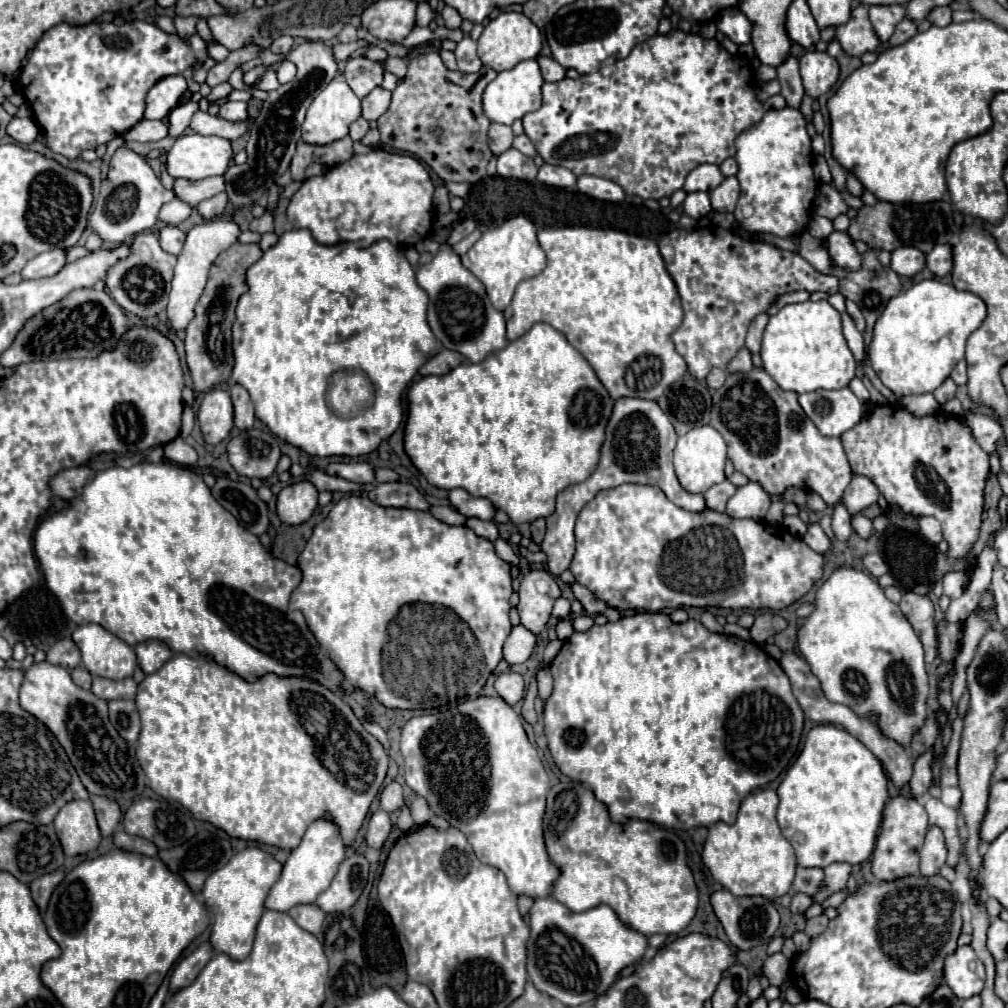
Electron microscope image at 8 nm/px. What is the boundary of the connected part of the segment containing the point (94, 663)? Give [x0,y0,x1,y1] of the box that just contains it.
[72,624,136,680]

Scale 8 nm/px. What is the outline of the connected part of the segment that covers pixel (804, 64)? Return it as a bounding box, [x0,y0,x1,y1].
[800,50,838,98]

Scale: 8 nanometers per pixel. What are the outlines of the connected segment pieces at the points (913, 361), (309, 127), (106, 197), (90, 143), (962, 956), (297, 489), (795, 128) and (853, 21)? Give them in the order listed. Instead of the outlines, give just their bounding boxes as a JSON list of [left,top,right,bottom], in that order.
[[868,280,986,396],[302,78,360,146],[88,148,174,242],[14,20,208,160],[944,946,984,998],[276,480,318,526],[734,108,818,238],[836,4,878,56]]

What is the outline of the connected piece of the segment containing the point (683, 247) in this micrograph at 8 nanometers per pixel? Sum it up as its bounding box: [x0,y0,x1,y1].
[658,228,838,380]

